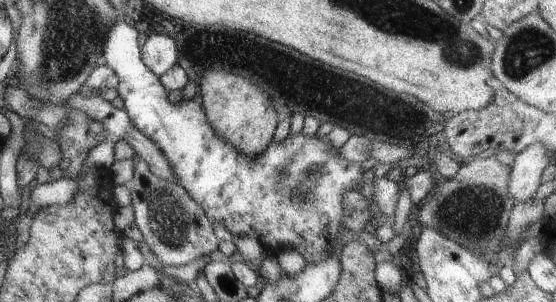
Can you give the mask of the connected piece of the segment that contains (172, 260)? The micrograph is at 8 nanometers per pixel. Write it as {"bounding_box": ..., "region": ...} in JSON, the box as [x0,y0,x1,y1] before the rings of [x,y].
{"bounding_box":[131,156,219,265],"region":[[[136,156],[134,161],[136,163],[131,179],[134,183],[134,187],[131,188],[134,221],[146,245],[161,265],[184,265],[216,251],[219,241],[214,235],[211,221],[186,189],[180,183],[170,183],[166,179],[156,177],[144,159]]]}

